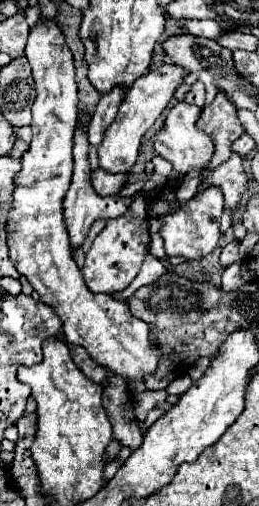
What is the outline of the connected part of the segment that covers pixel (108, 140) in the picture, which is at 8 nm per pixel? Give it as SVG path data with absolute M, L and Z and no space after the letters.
M171 64L171 66L161 66L157 70L151 70L147 76L137 78L137 82L133 82L133 92L129 90L127 98L123 100L123 104L119 108L115 122L109 126L109 130L105 132L105 138L99 146L99 166L103 170L109 170L109 172L129 172L131 170L131 166L137 162L139 144L141 144L143 134L163 114L163 110L167 108L169 100L173 98L175 90L181 86L181 82L187 74L189 74L189 70Z

